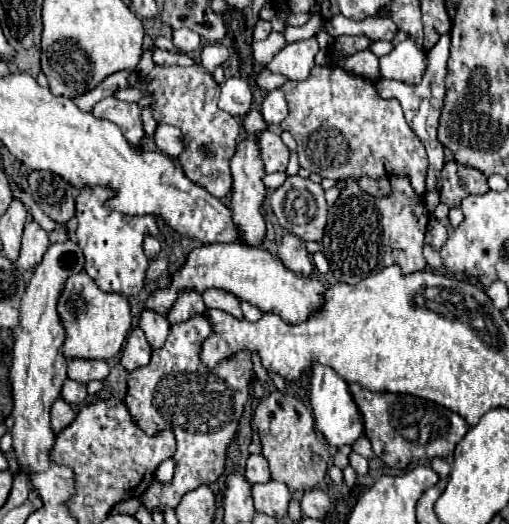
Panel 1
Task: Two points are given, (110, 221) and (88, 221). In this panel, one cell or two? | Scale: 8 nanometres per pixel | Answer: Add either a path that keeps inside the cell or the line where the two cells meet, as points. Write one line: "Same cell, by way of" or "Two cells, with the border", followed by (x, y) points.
Same cell, by way of (106, 229)

